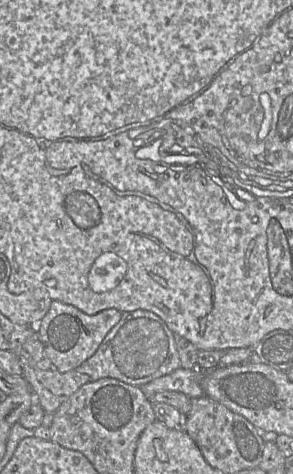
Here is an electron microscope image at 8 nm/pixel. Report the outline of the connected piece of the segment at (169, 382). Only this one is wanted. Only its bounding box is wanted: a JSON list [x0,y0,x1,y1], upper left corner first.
[140,367,206,401]

